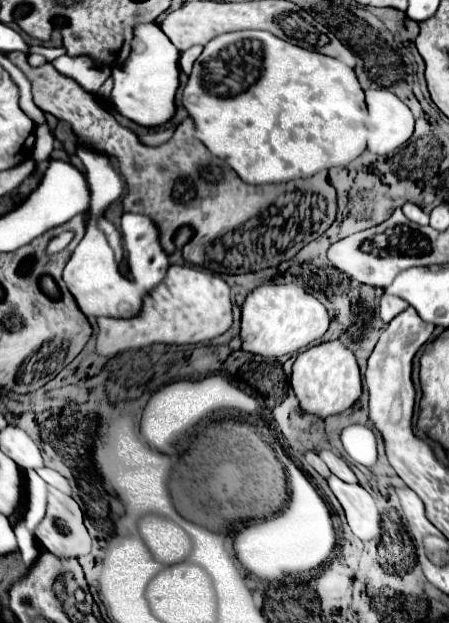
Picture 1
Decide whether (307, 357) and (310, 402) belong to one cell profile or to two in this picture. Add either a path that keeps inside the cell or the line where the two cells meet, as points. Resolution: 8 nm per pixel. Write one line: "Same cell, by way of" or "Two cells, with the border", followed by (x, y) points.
Same cell, by way of (309, 382)

